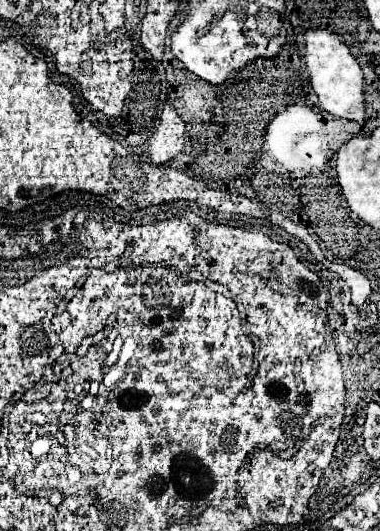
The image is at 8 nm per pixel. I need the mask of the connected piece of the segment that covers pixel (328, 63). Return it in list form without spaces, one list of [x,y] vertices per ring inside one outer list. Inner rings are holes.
[[[308,29],[304,33],[306,41],[306,71],[314,93],[318,95],[322,109],[352,121],[364,121],[364,77],[358,61],[352,57],[350,49],[326,29]]]

